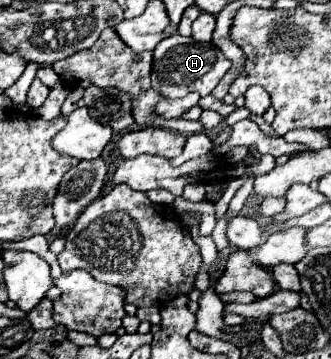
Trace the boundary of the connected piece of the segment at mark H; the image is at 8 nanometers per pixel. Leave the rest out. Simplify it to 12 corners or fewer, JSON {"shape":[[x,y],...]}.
{"shape":[[173,34],[153,50],[165,98],[207,96],[231,62],[211,42]]}

